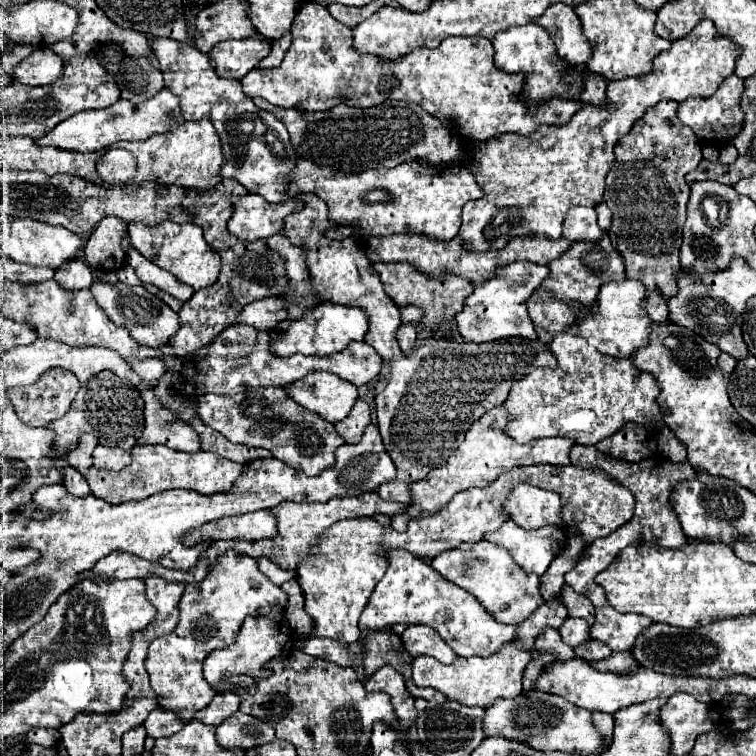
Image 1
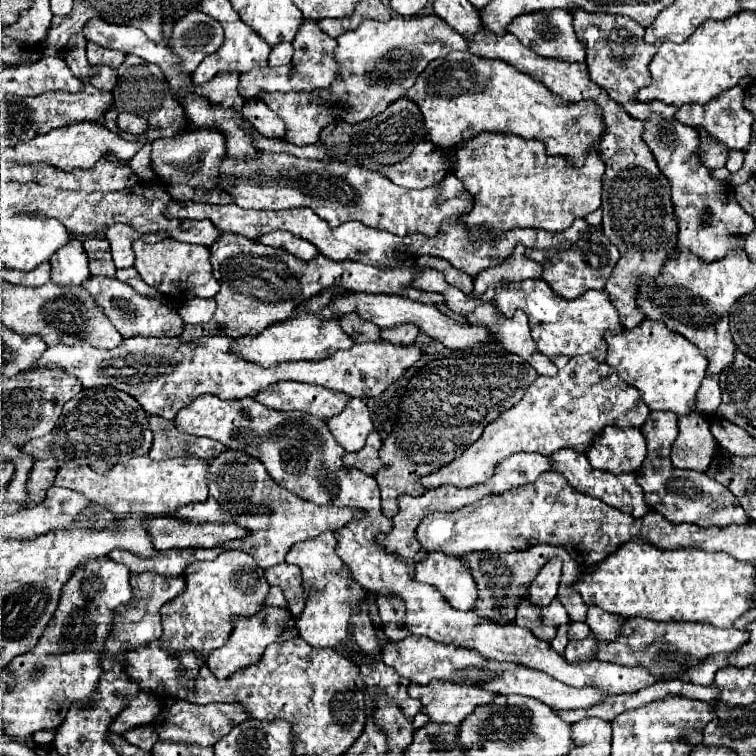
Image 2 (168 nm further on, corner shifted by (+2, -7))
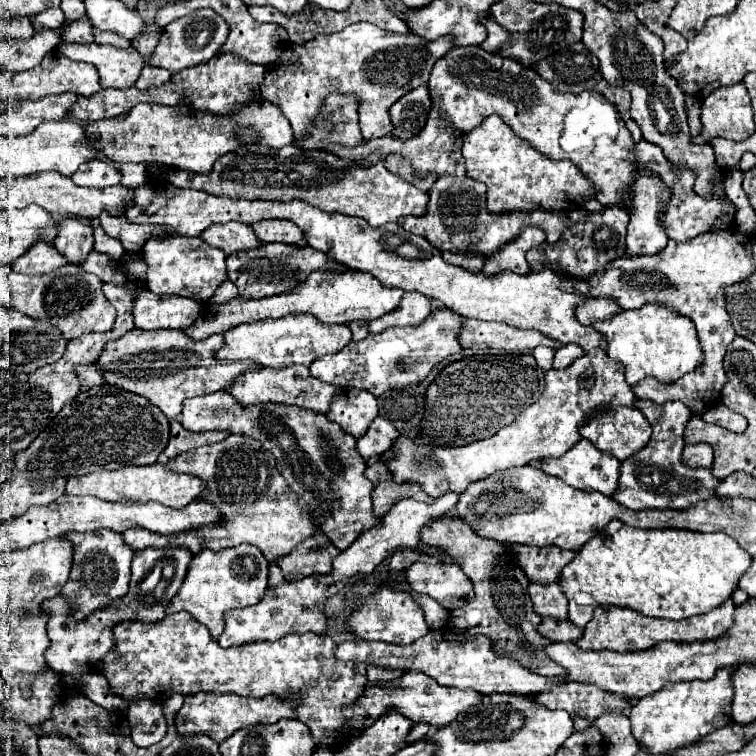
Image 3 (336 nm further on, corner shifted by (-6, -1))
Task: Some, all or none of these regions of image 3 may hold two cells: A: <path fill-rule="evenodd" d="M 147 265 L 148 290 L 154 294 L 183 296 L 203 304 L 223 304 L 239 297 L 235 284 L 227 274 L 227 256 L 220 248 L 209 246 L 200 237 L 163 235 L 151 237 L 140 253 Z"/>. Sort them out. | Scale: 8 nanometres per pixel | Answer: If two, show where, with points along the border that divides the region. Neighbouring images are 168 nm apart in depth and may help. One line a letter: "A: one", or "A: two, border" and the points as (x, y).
A: two, border (228, 279), (215, 290), (209, 302)

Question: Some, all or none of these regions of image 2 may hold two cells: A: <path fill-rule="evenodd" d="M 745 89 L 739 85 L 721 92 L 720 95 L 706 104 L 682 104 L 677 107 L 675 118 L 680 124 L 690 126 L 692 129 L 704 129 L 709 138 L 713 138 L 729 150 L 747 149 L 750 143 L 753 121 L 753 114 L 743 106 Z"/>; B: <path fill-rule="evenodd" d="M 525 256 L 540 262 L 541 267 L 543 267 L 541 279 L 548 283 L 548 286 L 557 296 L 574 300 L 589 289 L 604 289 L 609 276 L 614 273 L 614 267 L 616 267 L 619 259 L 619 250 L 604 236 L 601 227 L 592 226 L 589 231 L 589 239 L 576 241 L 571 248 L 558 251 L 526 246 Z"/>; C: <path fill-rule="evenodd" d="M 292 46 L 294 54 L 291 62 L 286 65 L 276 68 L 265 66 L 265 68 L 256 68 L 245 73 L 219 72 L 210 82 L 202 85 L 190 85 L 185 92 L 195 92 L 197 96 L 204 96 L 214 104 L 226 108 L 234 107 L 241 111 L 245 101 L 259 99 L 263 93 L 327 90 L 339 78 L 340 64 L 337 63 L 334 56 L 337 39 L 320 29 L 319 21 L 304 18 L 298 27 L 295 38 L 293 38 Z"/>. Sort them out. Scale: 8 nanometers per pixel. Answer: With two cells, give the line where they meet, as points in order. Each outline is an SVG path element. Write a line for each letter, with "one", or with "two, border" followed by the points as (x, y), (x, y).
A: one
B: one
C: two, border (241, 73), (236, 89), (238, 94), (245, 100)

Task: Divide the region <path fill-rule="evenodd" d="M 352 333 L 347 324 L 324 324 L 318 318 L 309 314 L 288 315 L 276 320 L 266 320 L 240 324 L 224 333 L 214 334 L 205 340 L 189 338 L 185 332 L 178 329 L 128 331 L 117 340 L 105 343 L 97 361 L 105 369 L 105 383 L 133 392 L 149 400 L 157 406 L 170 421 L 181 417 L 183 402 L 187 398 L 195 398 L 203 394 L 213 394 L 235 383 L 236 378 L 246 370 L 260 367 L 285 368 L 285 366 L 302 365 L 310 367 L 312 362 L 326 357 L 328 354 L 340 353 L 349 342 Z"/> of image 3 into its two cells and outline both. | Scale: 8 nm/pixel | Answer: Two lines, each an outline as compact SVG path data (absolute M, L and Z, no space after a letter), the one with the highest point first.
M309 314L288 315L276 320L240 324L223 335L224 345L217 351L217 360L253 360L260 367L285 368L302 365L310 367L312 362L328 354L340 353L352 341L347 324L324 324Z
M135 328L121 338L105 343L97 361L105 369L105 383L143 396L170 421L177 421L187 398L218 392L235 383L246 370L260 368L253 360L217 360L217 351L222 345L221 334L196 341L178 329L148 331Z

